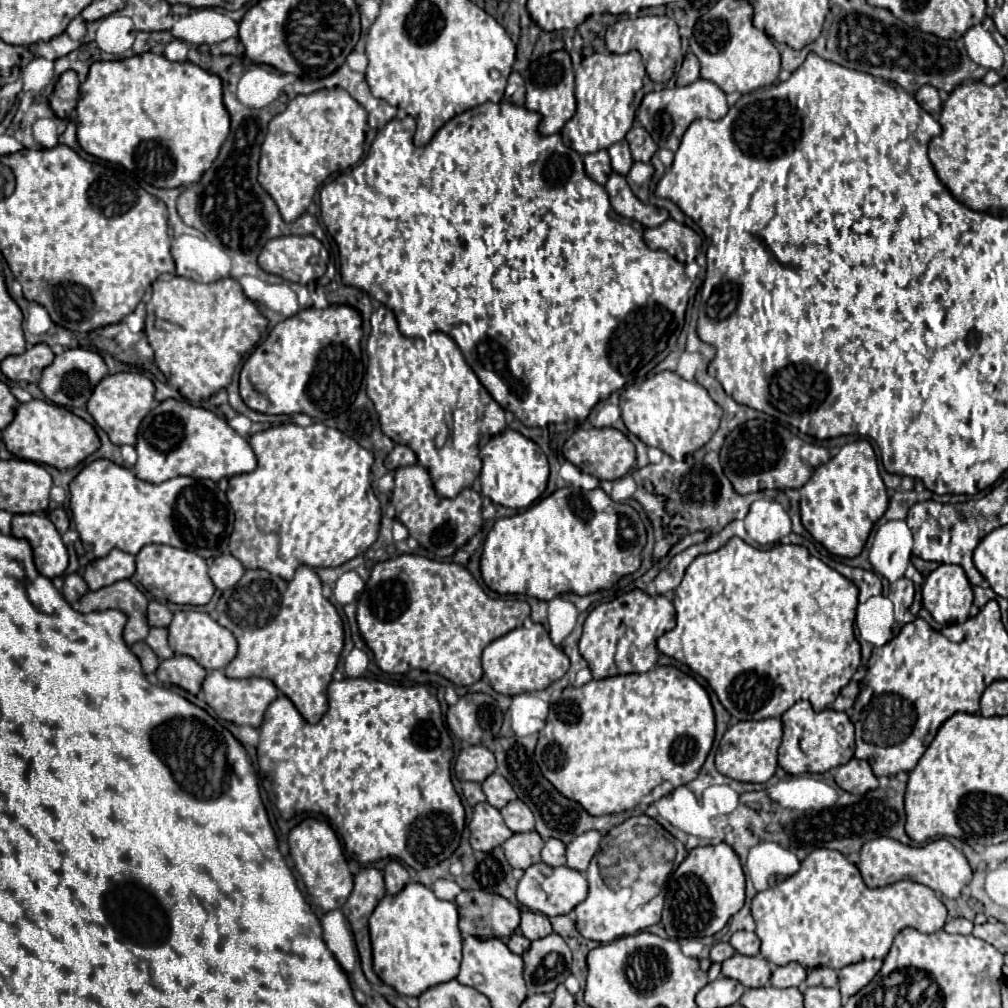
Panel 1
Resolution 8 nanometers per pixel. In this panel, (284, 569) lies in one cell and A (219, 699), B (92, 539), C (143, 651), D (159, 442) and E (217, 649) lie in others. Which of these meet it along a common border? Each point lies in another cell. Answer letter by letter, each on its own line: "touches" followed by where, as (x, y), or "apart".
A: apart
B: touches (233, 513)
C: apart
D: touches (255, 457)
E: apart

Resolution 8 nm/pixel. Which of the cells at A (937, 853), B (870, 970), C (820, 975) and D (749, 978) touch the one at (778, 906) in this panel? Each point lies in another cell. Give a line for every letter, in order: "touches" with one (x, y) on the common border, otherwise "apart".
A: touches (893, 882)
B: touches (860, 961)
C: touches (823, 966)
D: touches (766, 959)

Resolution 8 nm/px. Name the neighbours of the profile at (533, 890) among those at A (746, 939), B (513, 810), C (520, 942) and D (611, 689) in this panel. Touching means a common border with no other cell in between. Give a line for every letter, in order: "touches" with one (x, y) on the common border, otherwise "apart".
A: apart
B: apart
C: apart
D: apart

